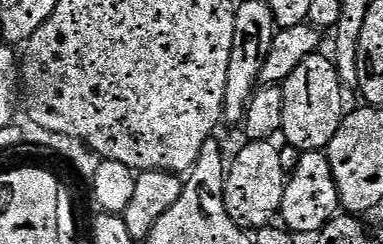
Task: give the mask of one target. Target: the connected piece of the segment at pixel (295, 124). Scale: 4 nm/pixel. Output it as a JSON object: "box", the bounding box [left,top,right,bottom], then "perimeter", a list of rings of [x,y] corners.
{"box":[282,52,346,152],"perimeter":[[[324,52],[306,56],[294,72],[282,83],[284,87],[284,108],[282,110],[282,138],[285,138],[296,152],[323,151],[334,140],[334,132],[342,124],[346,113],[344,91],[339,72],[333,59]]]}

